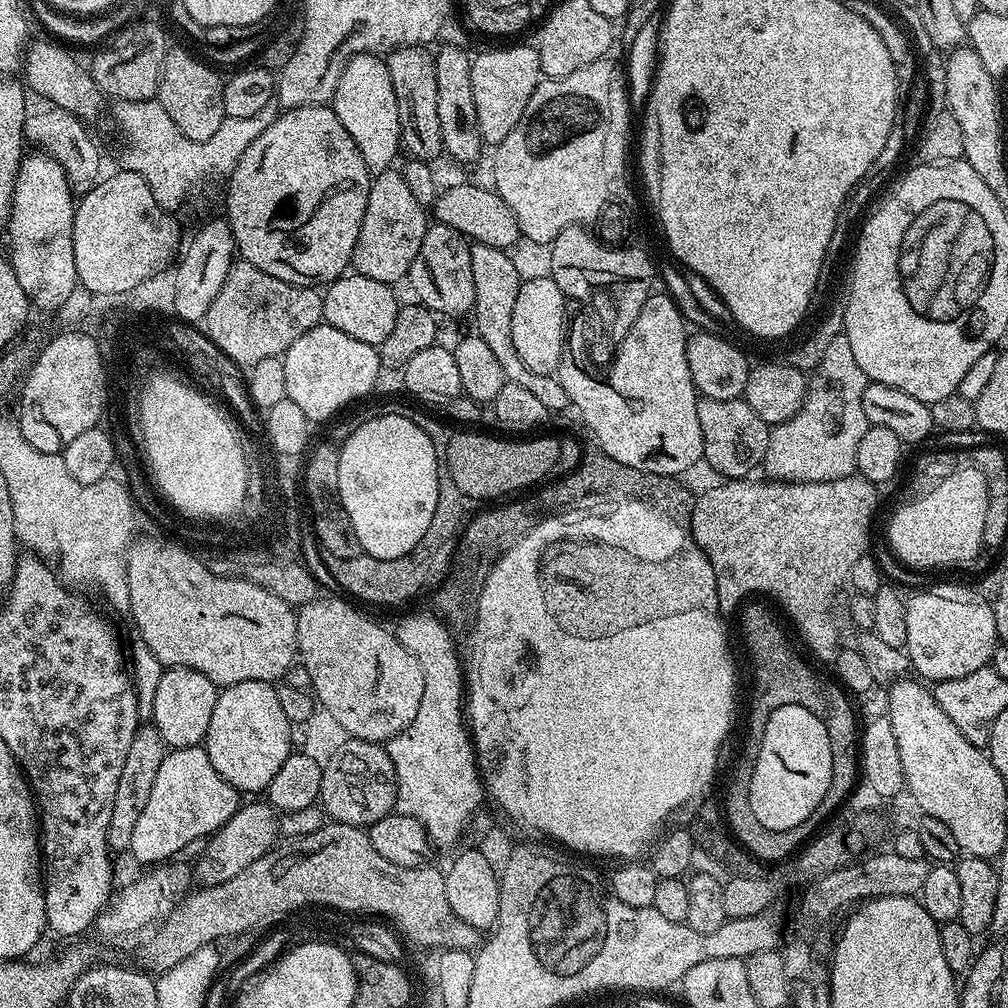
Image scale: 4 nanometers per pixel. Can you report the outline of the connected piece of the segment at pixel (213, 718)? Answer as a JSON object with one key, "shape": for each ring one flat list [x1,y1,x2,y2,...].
{"shape":[[251,680,250,682,238,682,229,688,220,688,214,702,214,714,210,714,210,726,204,735,202,747,214,762,214,770,230,782,236,791,241,794,260,794,270,786,274,774,282,767,282,762,291,756,294,751,292,745,292,732,294,726,286,718,282,710,282,702,278,702,278,688,275,683,266,680]]}

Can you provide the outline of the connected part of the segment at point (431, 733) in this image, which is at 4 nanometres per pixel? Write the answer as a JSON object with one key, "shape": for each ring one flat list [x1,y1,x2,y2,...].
{"shape":[[439,615,408,616,400,625,395,625,394,631,396,639,414,654,414,658,418,658,424,671,422,702,418,706,418,714,414,714,414,722,410,722,406,730,402,730,386,744,388,756,394,762,396,771,395,811,422,822,437,849,448,848,459,842,468,819,475,814,480,799,486,796,480,769,476,767,476,750,472,746,470,729,466,723,466,676,461,669,453,635]]}

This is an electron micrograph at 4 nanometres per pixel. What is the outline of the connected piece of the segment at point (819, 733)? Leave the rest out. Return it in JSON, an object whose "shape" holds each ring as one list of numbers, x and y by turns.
{"shape":[[786,706,777,713,774,722,768,724,768,736,757,747,752,762,750,778,750,810,752,816,766,826,766,830,794,830,794,826,802,826,815,814,816,808,826,798,826,790,830,790,832,778,832,755,830,754,830,734,826,728,816,725,816,720,808,717,809,711,800,712,800,706]]}

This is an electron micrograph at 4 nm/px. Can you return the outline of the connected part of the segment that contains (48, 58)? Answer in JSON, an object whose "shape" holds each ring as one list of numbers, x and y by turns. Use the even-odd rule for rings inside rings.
{"shape":[[43,38,44,40,33,39,29,43,22,61,23,79,27,87,33,88,43,95,50,98,62,110,69,111,76,115,80,121,91,122,96,115,104,108,106,96,101,92,91,71,84,68,71,56,69,49,63,43,57,42,52,38]]}

